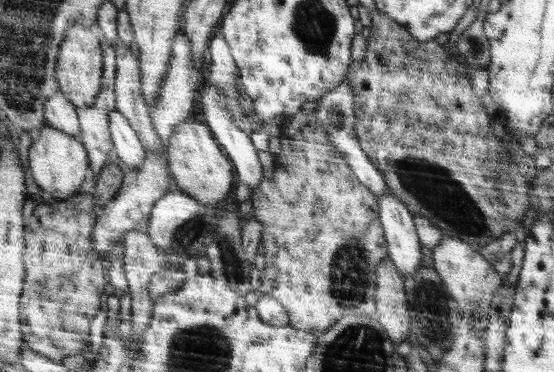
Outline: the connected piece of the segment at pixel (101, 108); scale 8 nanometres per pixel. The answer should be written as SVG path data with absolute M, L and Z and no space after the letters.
M99 25L92 27L92 31L99 38L102 43L103 50L103 76L102 76L102 91L95 97L94 105L86 108L77 108L78 117L80 117L79 126L82 127L82 136L80 135L80 141L84 142L88 150L88 157L90 157L90 168L92 169L92 181L98 179L98 173L103 171L104 161L108 159L108 153L112 149L112 141L110 141L110 134L108 133L108 117L110 113L115 109L115 76L116 76L116 62L115 62L115 48L108 43L108 40L104 37L104 34L99 29Z

